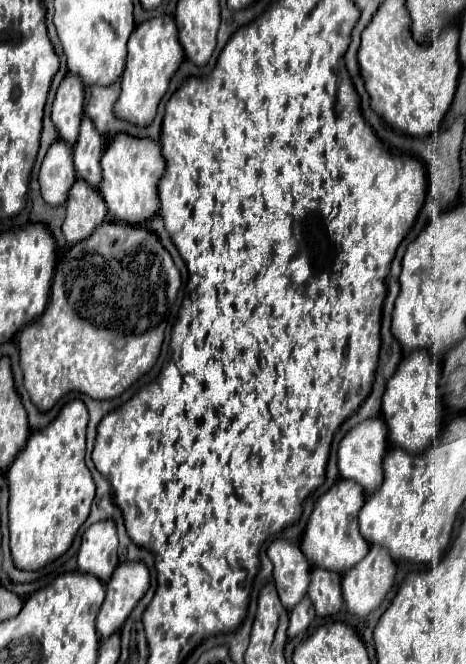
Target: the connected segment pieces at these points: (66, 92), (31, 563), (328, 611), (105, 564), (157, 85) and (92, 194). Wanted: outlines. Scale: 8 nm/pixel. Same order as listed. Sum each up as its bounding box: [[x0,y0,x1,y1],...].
[[52,75,84,145],[8,399,96,571],[308,569,342,617],[78,519,118,581],[116,15,184,127],[62,179,108,245]]

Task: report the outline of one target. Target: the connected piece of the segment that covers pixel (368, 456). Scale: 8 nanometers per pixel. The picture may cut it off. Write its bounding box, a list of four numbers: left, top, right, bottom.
[338,417,388,495]

